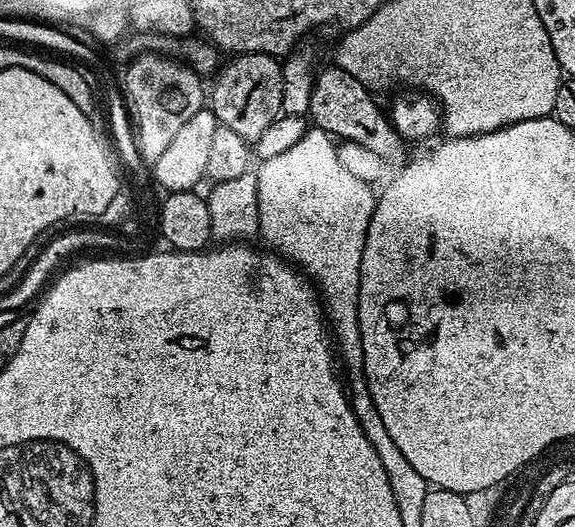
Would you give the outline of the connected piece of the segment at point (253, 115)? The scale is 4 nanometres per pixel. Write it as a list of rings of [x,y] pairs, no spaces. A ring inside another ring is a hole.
[[[238,54],[228,60],[230,62],[226,66],[224,63],[216,71],[212,79],[213,90],[211,86],[207,102],[220,125],[231,128],[231,132],[243,136],[245,142],[252,144],[257,142],[266,128],[282,115],[282,63],[271,54]]]

